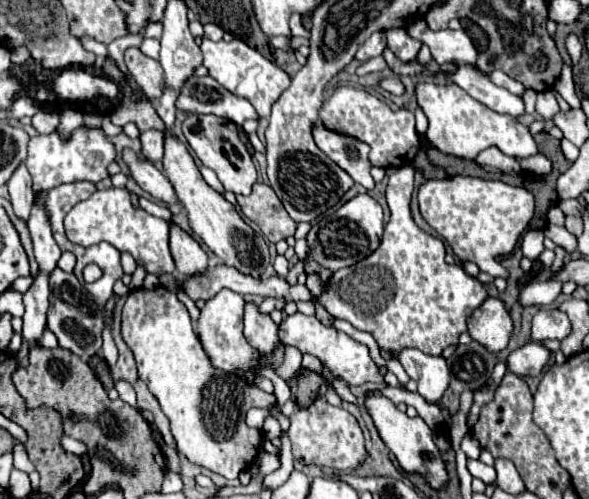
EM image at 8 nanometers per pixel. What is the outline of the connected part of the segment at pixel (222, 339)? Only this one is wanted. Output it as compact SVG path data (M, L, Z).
M233 290L217 292L209 302L205 302L205 306L201 310L201 316L197 322L197 334L201 338L203 350L211 358L213 366L217 366L225 372L235 372L237 368L241 368L247 378L253 378L247 372L249 366L257 366L257 364L261 366L263 360L257 360L257 350L253 346L249 346L243 336L243 308L245 308L245 300L241 294L237 294Z

